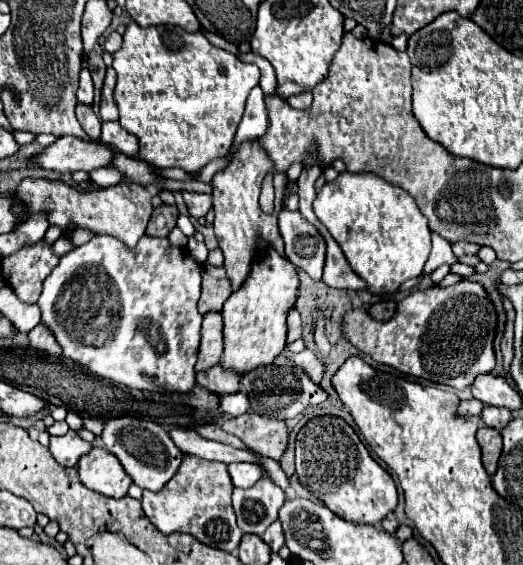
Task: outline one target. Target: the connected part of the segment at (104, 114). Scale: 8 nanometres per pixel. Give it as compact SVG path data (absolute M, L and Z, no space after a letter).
M110 67L104 79L102 87L102 103L100 103L100 117L102 121L116 121L118 119L118 107L114 101L114 87L116 87L116 71Z

